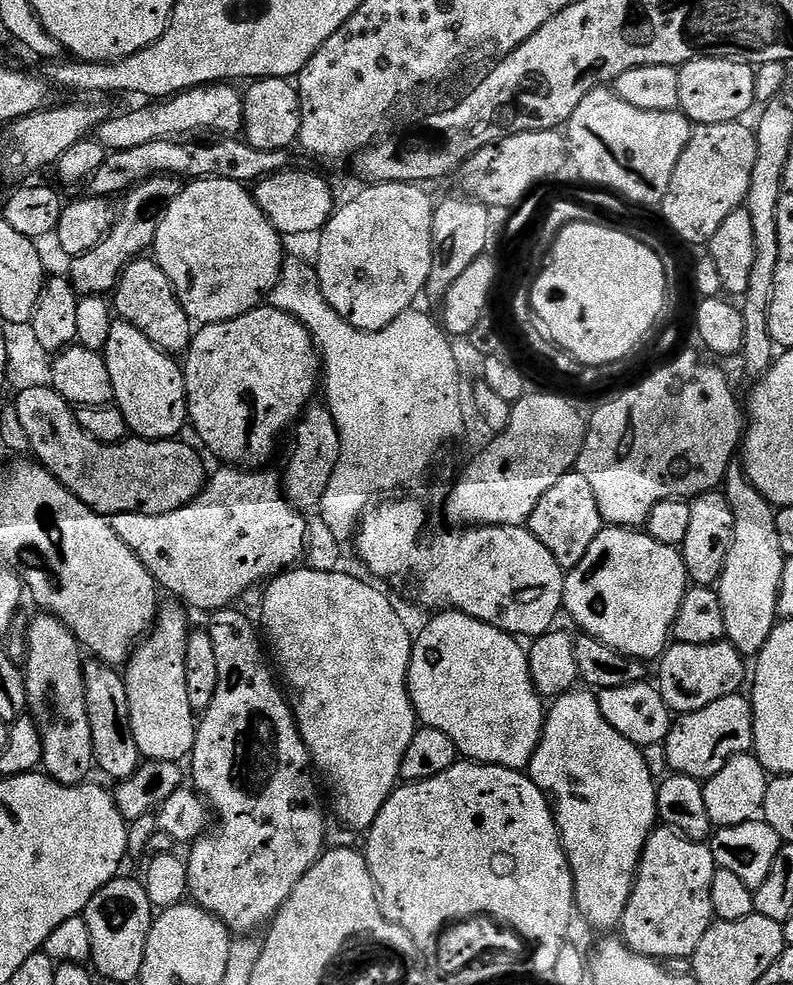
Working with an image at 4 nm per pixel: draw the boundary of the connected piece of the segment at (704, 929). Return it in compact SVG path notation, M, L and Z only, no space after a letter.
M663 826L657 827L650 835L640 859L640 869L626 906L626 914L618 929L619 935L631 952L650 956L660 962L691 958L698 950L698 942L707 934L714 923L710 902L710 882L714 882L716 859L711 847L699 840L688 840L679 832Z

